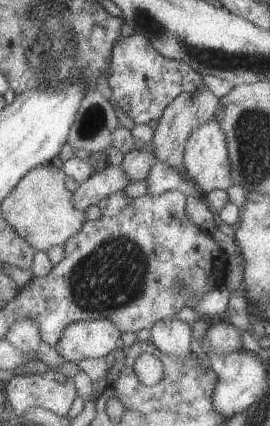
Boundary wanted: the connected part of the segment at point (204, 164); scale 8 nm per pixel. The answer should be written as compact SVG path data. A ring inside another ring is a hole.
M216 118L191 131L184 146L183 164L185 174L196 184L196 188L202 195L211 192L211 190L225 190L231 186L232 180L225 135L219 128Z

